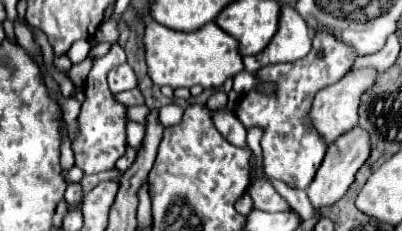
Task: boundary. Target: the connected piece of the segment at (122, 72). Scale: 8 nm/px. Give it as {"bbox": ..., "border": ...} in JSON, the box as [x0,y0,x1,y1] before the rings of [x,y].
{"bbox":[108,63,138,93],"border":[[[128,63],[120,65],[120,67],[114,67],[110,73],[108,73],[108,87],[112,93],[120,93],[120,91],[126,91],[126,89],[134,89],[138,85],[136,81],[136,75],[132,71],[132,67]]]}

